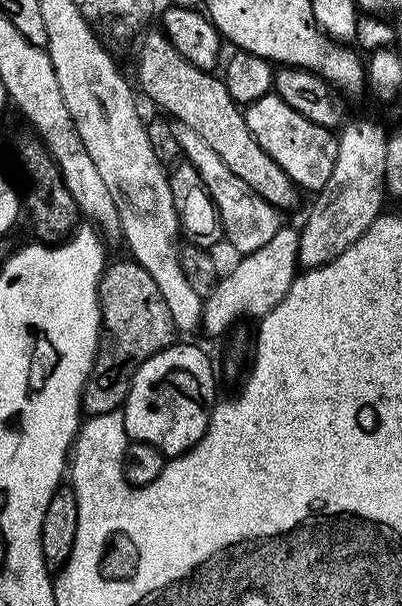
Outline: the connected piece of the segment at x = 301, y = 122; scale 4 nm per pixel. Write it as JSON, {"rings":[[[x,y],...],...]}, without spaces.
{"rings":[[[269,95],[247,106],[246,116],[250,131],[258,139],[262,151],[290,175],[301,190],[319,191],[330,179],[338,155],[337,138],[328,134],[323,125],[316,125],[298,111],[294,111],[282,98]]]}

